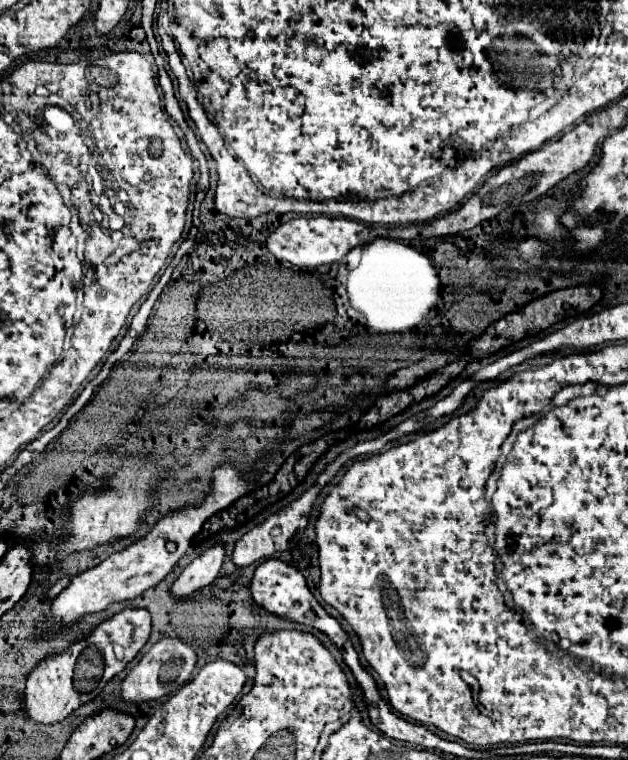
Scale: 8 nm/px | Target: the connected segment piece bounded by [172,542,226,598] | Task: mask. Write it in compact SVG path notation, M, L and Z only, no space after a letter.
M214 542L200 556L196 556L178 576L172 586L176 598L188 598L192 592L208 586L220 572L222 562L226 558L226 546L222 542Z

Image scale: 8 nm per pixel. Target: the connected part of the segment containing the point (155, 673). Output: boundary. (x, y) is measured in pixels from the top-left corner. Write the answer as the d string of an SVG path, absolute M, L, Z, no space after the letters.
M160 638L152 648L140 658L138 666L134 666L122 682L122 698L126 702L144 702L156 700L166 694L176 692L184 682L190 680L196 666L196 652L182 642L180 638Z

